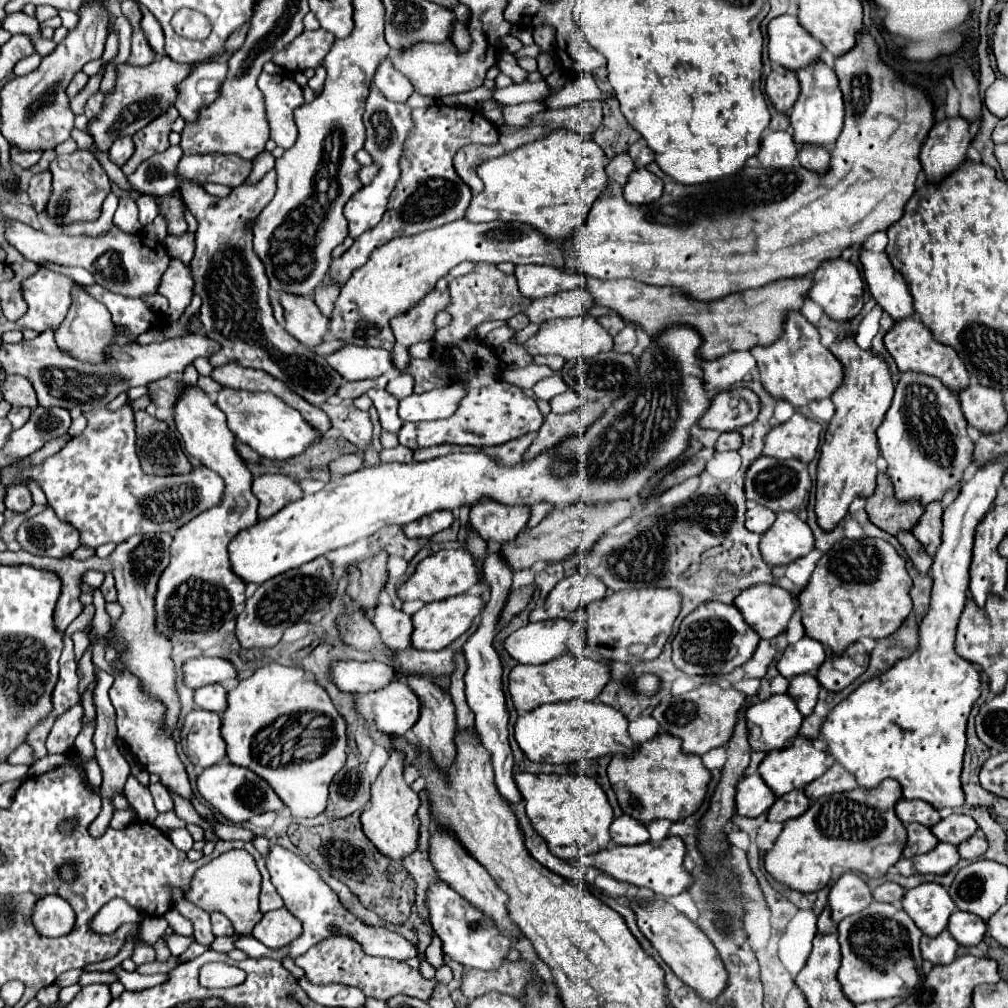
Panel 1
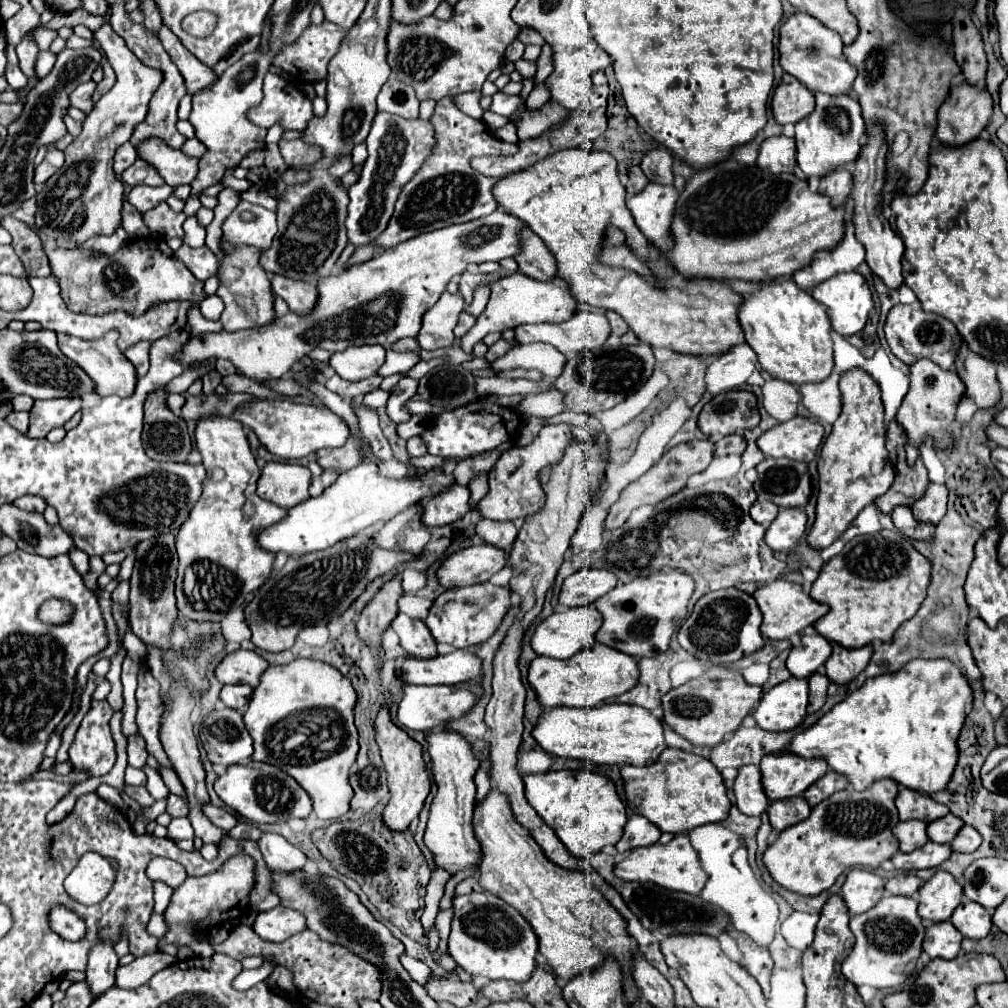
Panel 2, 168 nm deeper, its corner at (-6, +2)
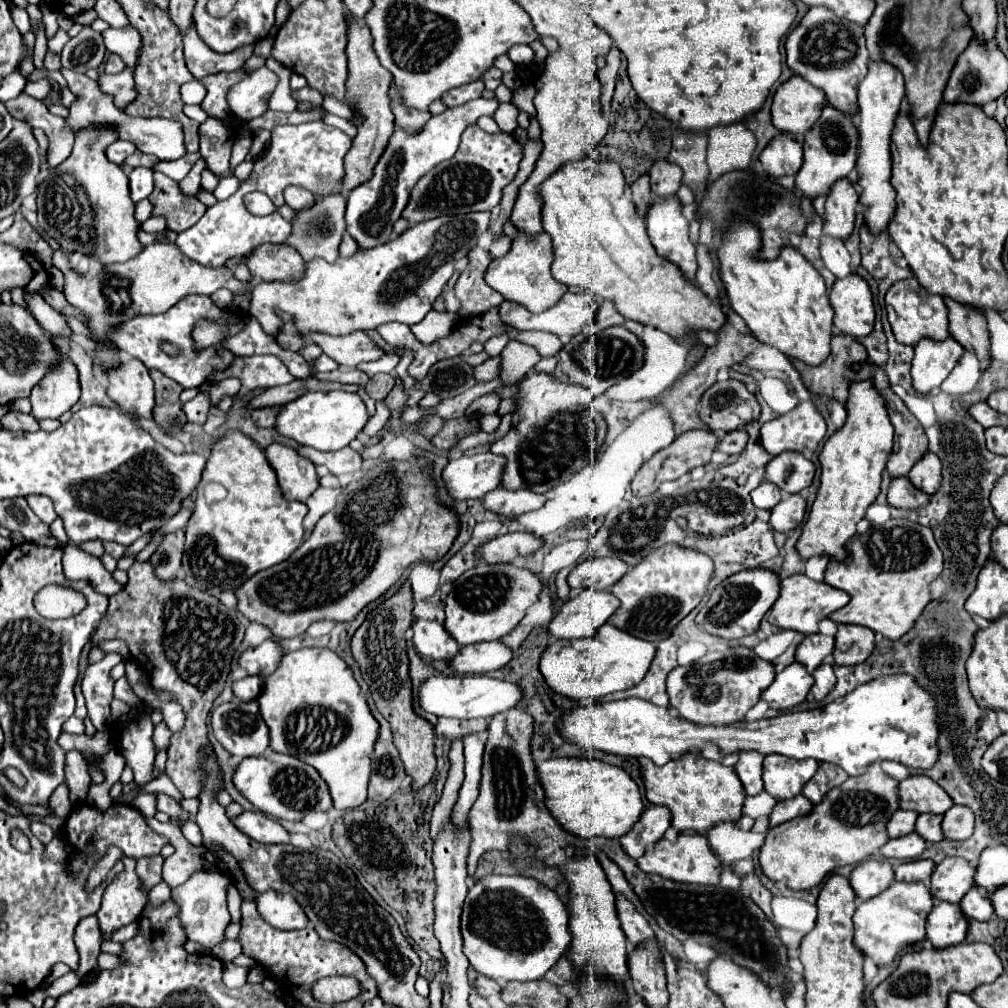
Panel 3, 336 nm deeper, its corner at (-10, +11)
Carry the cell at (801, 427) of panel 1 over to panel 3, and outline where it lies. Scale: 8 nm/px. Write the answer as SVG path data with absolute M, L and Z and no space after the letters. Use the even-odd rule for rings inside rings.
M800 402L794 410L766 422L760 430L760 442L772 456L794 450L810 458L824 436L826 422L812 402Z

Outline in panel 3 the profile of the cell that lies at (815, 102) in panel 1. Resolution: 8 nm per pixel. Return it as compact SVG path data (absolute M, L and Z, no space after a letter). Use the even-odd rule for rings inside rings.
M826 104L822 116L814 124L814 128L804 138L804 164L796 174L796 188L808 200L816 200L818 196L826 196L834 182L848 178L848 174L856 166L858 156L858 132L856 124L850 116L838 112L830 104Z

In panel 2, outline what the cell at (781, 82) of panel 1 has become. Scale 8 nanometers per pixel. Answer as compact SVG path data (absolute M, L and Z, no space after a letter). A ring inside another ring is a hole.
M784 73L780 85L772 93L772 115L780 125L798 123L814 109L814 93L796 77Z

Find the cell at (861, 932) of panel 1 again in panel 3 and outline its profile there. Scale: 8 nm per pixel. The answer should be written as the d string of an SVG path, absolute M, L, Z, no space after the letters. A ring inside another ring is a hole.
M892 882L888 890L862 902L854 914L854 944L878 966L890 964L904 946L916 944L926 936L926 916L934 906L930 888L922 882Z

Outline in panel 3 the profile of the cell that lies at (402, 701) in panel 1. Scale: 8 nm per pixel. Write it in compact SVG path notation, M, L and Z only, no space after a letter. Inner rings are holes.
M432 676L420 686L420 706L436 716L450 718L492 718L494 714L516 708L522 700L522 688L514 682L488 676Z

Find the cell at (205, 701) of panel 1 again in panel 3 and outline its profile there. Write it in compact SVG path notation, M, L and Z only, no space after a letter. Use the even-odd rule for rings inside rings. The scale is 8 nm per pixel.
M246 676L242 680L236 680L232 684L232 690L234 690L234 696L240 698L242 702L252 702L254 698L260 696L262 686L264 686L264 680L260 676Z

